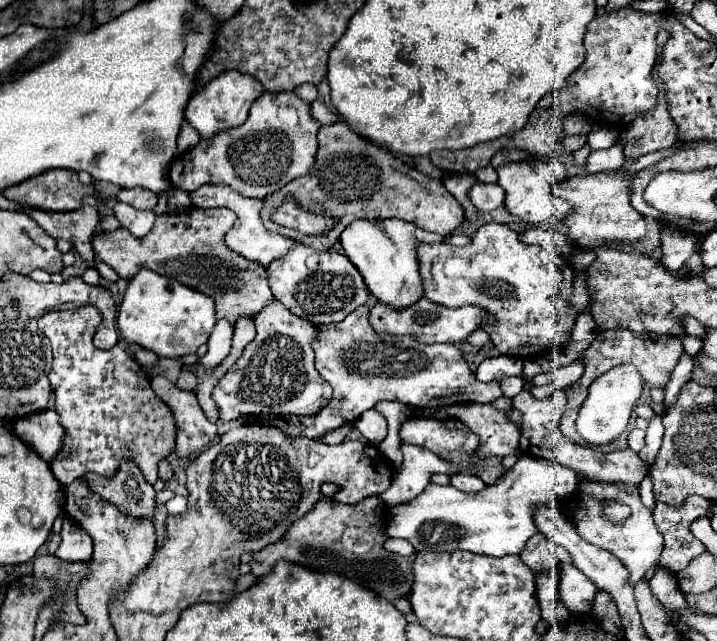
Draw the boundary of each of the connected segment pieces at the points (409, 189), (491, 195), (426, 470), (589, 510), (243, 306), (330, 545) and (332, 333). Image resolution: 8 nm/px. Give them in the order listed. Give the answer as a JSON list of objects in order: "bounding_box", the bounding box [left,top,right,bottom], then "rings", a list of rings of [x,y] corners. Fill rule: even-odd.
[{"bounding_box":[260,121,466,251],"rings":[[[338,121],[334,125],[320,127],[318,141],[320,141],[320,149],[316,157],[316,175],[312,171],[310,175],[296,179],[294,183],[288,183],[280,191],[264,198],[260,217],[269,231],[296,239],[316,250],[326,251],[339,240],[346,225],[350,225],[356,219],[398,217],[398,219],[414,221],[422,229],[438,235],[452,235],[452,231],[464,223],[466,217],[462,205],[454,199],[452,193],[446,191],[442,181],[418,173],[416,169],[408,167],[404,159],[358,137],[346,123]],[[286,197],[292,197],[299,207],[310,213],[328,211],[326,217],[336,219],[336,225],[328,233],[322,235],[318,233],[314,236],[303,235],[279,226],[271,220],[271,212],[279,207]]]},{"bounding_box":[470,183,504,211],"rings":[[[476,183],[470,191],[470,201],[480,209],[480,211],[492,211],[504,205],[504,191],[498,185],[486,185],[486,183]]]},{"bounding_box":[380,443,456,505],"rings":[[[402,443],[400,449],[404,453],[402,467],[396,469],[394,483],[390,485],[390,489],[380,495],[380,499],[384,499],[388,505],[400,505],[410,499],[416,499],[428,487],[430,475],[434,473],[450,475],[456,471],[456,465],[446,463],[426,447]]]},{"bounding_box":[574,479,662,583],"rings":[[[582,479],[578,483],[578,511],[574,513],[574,523],[584,541],[614,553],[630,571],[630,583],[638,583],[642,577],[648,577],[654,569],[660,567],[662,553],[662,535],[654,527],[652,511],[640,501],[638,485],[630,483],[598,483],[594,479]],[[606,503],[624,503],[630,507],[630,517],[624,523],[612,523],[604,517]]]},{"bounding_box":[94,207,276,325],"rings":[[[190,207],[184,213],[164,213],[156,217],[150,235],[142,239],[130,235],[130,231],[124,227],[112,233],[94,235],[94,251],[120,277],[132,279],[142,267],[146,267],[164,277],[178,279],[182,285],[214,299],[218,321],[226,319],[230,325],[236,325],[236,321],[242,317],[254,319],[276,299],[268,285],[266,267],[226,247],[224,235],[230,231],[234,221],[236,215],[224,207]]]},{"bounding_box":[250,497,418,603],"rings":[[[374,497],[364,499],[356,505],[342,505],[334,499],[320,499],[310,515],[304,515],[290,527],[286,537],[292,539],[280,539],[278,543],[264,547],[254,555],[250,563],[252,573],[256,577],[264,577],[274,569],[278,561],[290,561],[312,571],[338,573],[388,599],[390,603],[396,603],[398,599],[408,599],[414,587],[412,565],[418,551],[404,557],[384,549],[384,541],[388,539],[386,517],[388,511],[384,501],[374,501]]]},{"bounding_box":[260,307,502,439],"rings":[[[360,307],[340,323],[324,325],[322,337],[314,341],[316,371],[334,389],[326,409],[310,417],[308,425],[300,425],[298,417],[260,417],[262,423],[276,425],[286,435],[306,435],[318,439],[322,433],[346,423],[354,423],[364,411],[372,409],[378,401],[400,401],[412,407],[440,407],[464,401],[490,403],[502,397],[500,383],[480,383],[466,365],[462,351],[452,343],[422,345],[410,337],[378,335],[368,323],[368,307]]]}]

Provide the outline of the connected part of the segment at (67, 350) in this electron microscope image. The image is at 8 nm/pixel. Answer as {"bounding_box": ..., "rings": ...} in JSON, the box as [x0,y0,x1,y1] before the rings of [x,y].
{"bounding_box":[38,303,174,485],"rings":[[[90,303],[78,309],[50,311],[38,319],[40,331],[52,343],[54,361],[48,379],[56,397],[56,411],[66,429],[64,447],[50,463],[50,469],[62,485],[70,485],[84,471],[112,479],[120,463],[130,459],[154,483],[160,461],[174,449],[174,413],[152,391],[146,371],[120,345],[108,351],[94,347],[94,325],[100,323],[102,313]]]}

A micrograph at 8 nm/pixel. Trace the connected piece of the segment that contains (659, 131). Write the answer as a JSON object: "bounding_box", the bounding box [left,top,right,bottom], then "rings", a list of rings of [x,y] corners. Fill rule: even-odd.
{"bounding_box":[618,93,678,159],"rings":[[[665,93],[659,94],[656,109],[650,115],[642,115],[634,119],[634,123],[620,131],[618,141],[624,147],[626,159],[638,159],[646,153],[672,147],[676,143],[678,129],[668,117]]]}

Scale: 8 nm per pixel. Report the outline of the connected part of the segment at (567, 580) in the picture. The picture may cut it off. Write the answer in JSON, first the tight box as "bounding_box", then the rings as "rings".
{"bounding_box":[560,563,596,613],"rings":[[[570,563],[560,565],[560,599],[568,611],[578,611],[578,613],[588,613],[592,609],[594,597],[596,597],[596,587]]]}

